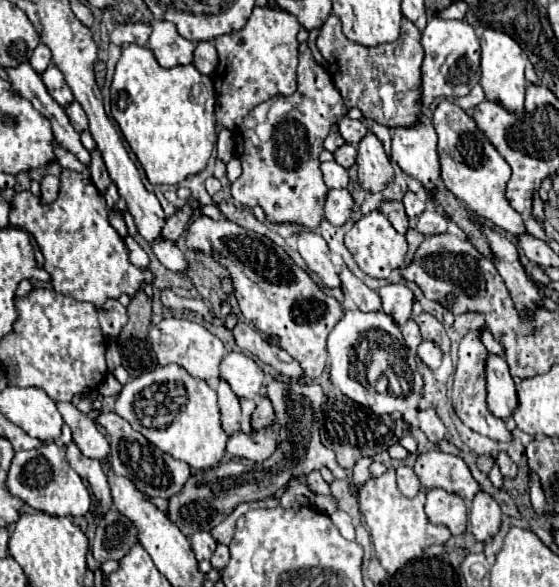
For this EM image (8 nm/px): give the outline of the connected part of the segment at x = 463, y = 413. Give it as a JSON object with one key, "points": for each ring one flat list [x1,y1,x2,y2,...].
{"points":[[468,332,458,348,458,366,456,366,456,374,454,374,454,386,452,386,454,410,456,410,458,418,474,432,484,434,492,440,512,442,512,432,506,428,504,420,494,418,494,414,490,414,490,410,486,406,486,378,484,378,486,356,488,356,488,350,480,342,480,332]]}

